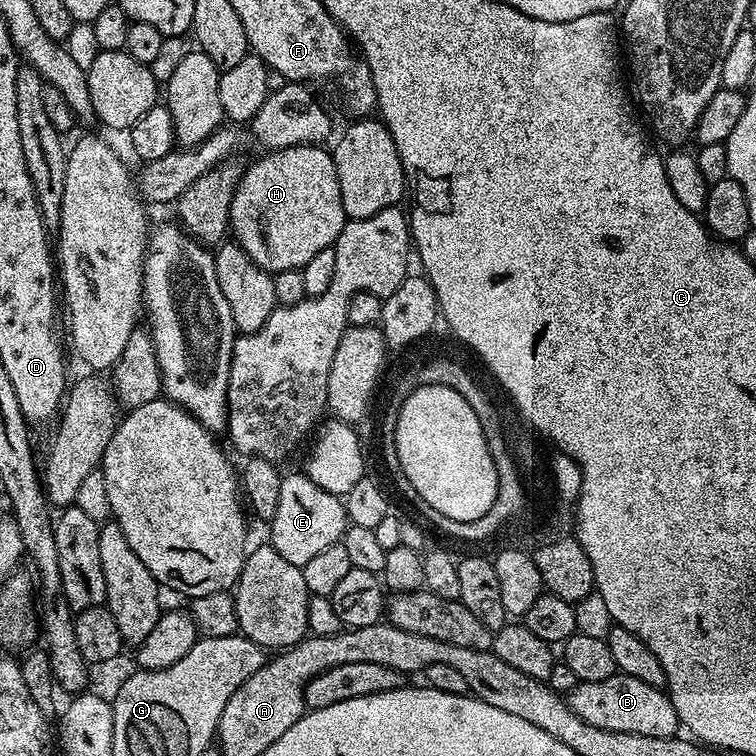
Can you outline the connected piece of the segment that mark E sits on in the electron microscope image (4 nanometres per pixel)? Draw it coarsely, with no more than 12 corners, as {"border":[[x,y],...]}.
{"border":[[303,471],[287,473],[270,543],[303,568],[341,543],[341,497]]}

